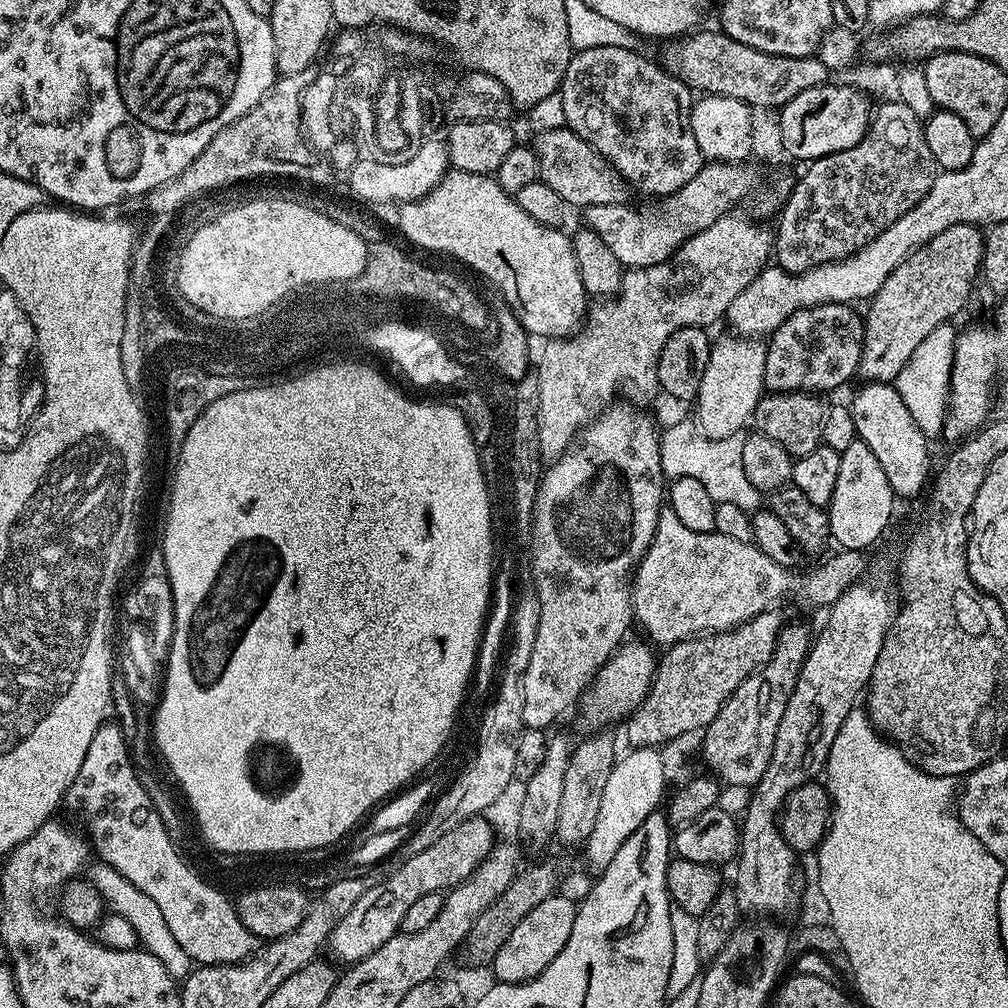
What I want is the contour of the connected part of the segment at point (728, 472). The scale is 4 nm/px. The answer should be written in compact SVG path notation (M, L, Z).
M687 418L665 429L661 435L660 457L664 475L670 480L678 477L697 478L717 504L729 502L744 511L755 511L761 505L762 494L751 485L746 470L743 469L743 445L743 437L738 434L720 440L703 438L695 421Z

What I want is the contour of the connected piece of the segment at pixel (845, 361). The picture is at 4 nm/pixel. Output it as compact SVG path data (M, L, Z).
M819 304L790 314L767 341L765 389L825 394L855 377L864 345L864 316L854 309L852 304Z

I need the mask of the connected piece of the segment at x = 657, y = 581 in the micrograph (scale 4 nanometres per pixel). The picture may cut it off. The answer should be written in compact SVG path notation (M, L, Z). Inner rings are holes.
M670 507L660 509L658 526L654 530L654 538L636 566L632 577L632 615L637 625L644 627L644 632L653 645L671 646L691 640L692 637L713 632L724 632L727 628L737 628L758 614L777 607L779 600L788 595L797 596L808 604L824 604L830 606L850 585L865 575L864 556L860 550L840 550L821 568L806 574L801 570L793 570L778 566L778 562L766 558L756 545L738 542L735 538L726 538L726 534L715 532L695 532L682 526Z

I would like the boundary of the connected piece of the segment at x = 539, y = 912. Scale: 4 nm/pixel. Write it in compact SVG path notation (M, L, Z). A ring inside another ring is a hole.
M555 894L534 907L530 914L523 918L511 931L510 938L503 943L497 956L491 960L490 970L496 975L495 979L501 984L525 984L528 980L538 978L558 954L570 942L570 930L574 930L574 918L577 905L566 898Z

